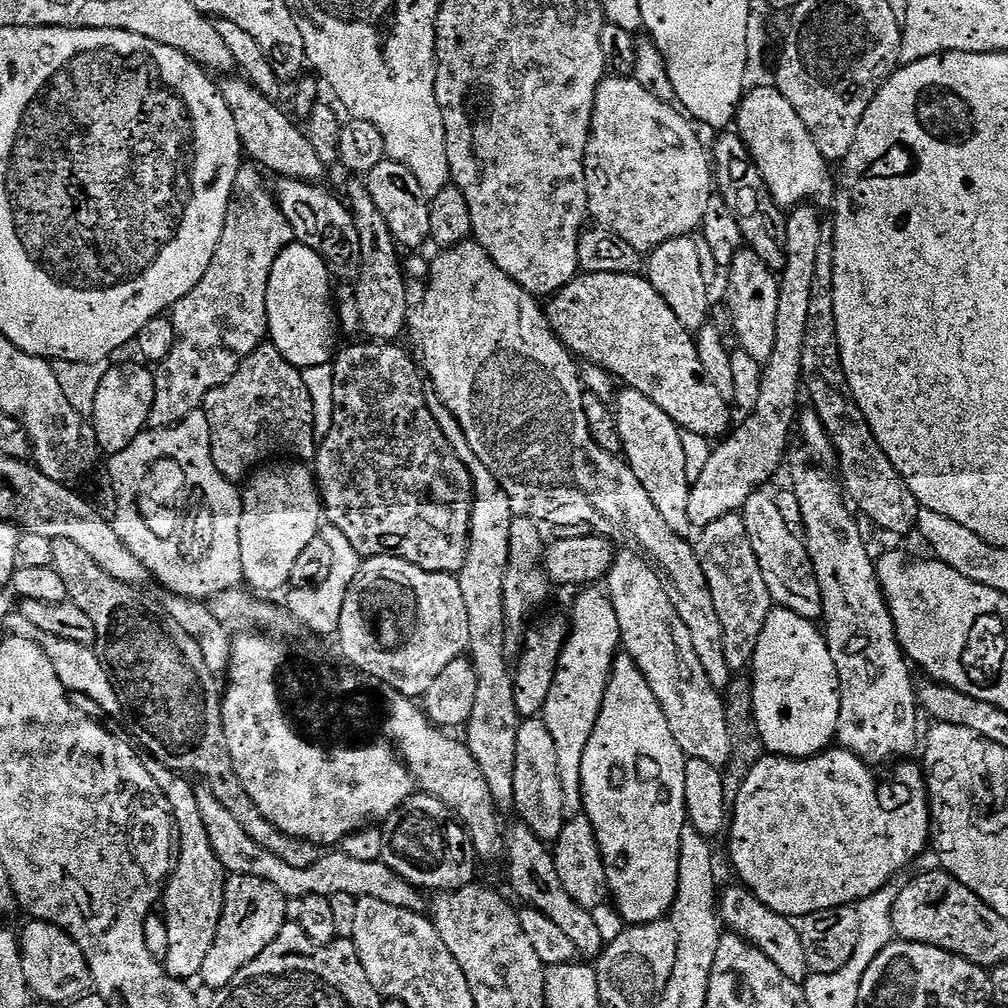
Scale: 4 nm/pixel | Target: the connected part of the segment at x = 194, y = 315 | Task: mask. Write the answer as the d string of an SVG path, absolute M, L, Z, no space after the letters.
M242 166L238 170L238 174L234 178L234 186L232 187L232 200L228 203L228 213L226 214L226 222L222 230L222 238L218 242L218 250L214 250L214 262L210 262L210 266L206 270L206 274L202 274L202 282L198 282L198 286L194 286L194 290L190 290L190 294L186 294L186 298L182 298L170 310L170 319L173 324L174 346L170 350L164 361L157 363L154 368L156 381L154 382L154 406L150 410L149 425L152 428L169 428L178 422L182 422L182 418L186 418L192 412L201 411L206 394L210 394L210 390L214 390L218 386L222 386L231 376L238 370L238 366L242 366L242 362L246 358L250 358L250 354L254 354L254 350L258 350L260 344L265 343L268 336L268 319L266 318L266 286L270 282L270 270L274 270L274 262L278 262L278 254L282 254L282 250L288 244L293 243L292 227L286 218L286 214L282 214L280 205L276 203L276 197L273 189L264 185L265 173L256 166Z

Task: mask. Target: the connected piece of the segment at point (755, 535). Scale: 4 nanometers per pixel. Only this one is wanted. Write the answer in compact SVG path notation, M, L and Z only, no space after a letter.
M768 490L756 491L750 494L750 498L746 498L742 515L746 522L748 541L750 546L754 546L758 566L762 566L762 578L766 578L766 590L770 590L773 605L794 610L794 614L807 620L819 621L824 614L824 603L808 545L797 533L796 536L792 533L779 502Z

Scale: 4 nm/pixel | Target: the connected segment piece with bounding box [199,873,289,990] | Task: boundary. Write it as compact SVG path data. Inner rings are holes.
M236 873L229 875L224 886L223 914L218 934L202 962L199 975L201 982L212 988L211 990L226 987L233 980L234 974L253 961L281 932L288 920L287 904L287 897L265 879Z

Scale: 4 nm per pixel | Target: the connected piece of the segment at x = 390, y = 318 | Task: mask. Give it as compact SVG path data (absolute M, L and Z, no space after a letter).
M363 179L350 180L347 181L346 200L356 221L360 243L360 281L356 284L356 308L360 311L360 324L369 341L396 342L401 339L399 336L408 324L408 286L404 282L406 272L402 267L402 256L400 260L396 239L392 237L392 231L388 229L378 206L374 206L374 198L370 198L367 183Z

